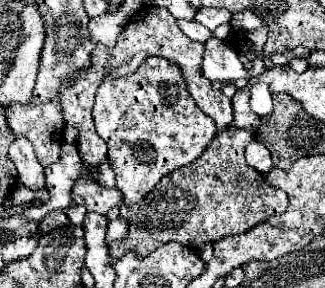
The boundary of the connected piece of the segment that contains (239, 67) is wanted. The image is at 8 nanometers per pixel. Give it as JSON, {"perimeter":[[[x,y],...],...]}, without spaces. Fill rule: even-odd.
{"perimeter":[[[211,36],[205,42],[205,54],[201,62],[201,74],[209,80],[219,82],[233,82],[233,80],[251,80],[253,76],[259,76],[265,72],[265,60],[259,58],[255,62],[255,68],[249,72],[239,60],[237,48],[229,42],[223,42],[215,36]]]}

